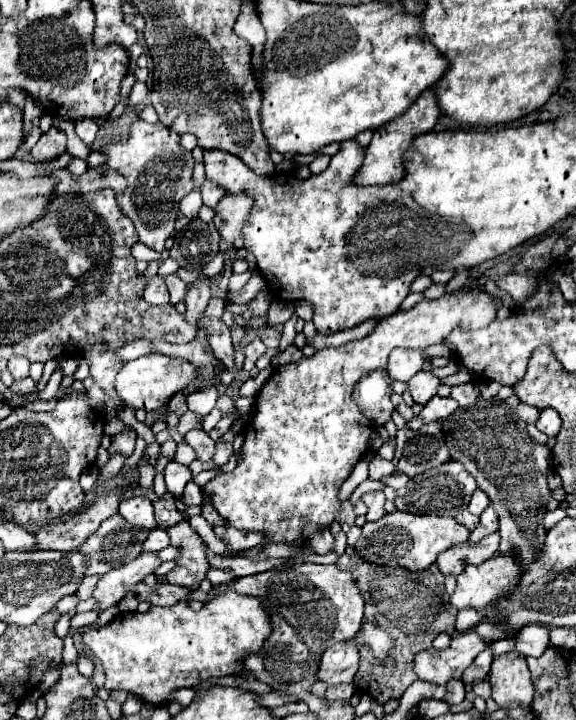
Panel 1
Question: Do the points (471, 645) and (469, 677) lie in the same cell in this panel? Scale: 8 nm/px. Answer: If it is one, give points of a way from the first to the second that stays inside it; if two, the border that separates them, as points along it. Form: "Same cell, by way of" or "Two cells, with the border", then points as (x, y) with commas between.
Two cells, with the border (462, 680), (464, 671), (489, 646)

